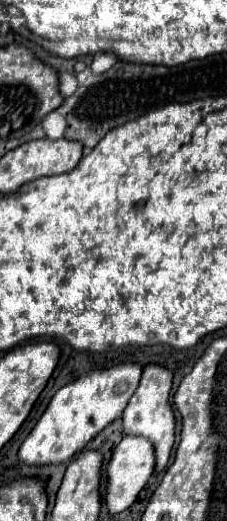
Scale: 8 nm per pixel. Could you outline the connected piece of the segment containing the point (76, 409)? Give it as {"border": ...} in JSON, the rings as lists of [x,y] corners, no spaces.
{"border":[[[135,363],[117,365],[105,371],[91,371],[77,381],[61,387],[45,413],[23,441],[19,449],[19,459],[27,465],[57,465],[69,461],[77,455],[97,433],[101,433],[109,423],[121,417],[125,405],[129,403],[141,377],[141,367]]]}

